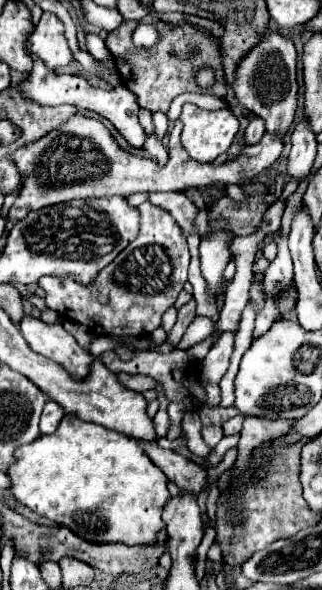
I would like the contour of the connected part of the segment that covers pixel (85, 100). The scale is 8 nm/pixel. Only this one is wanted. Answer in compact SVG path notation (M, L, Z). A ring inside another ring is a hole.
M27 50L27 54L33 58L33 68L29 72L29 76L17 84L17 92L27 98L33 100L41 106L57 106L57 104L71 104L83 110L91 110L97 112L99 116L105 116L123 136L125 140L135 146L141 148L145 142L145 132L137 120L137 112L139 112L139 104L135 102L135 94L131 94L131 90L127 90L125 86L117 86L113 90L103 90L103 88L93 88L83 76L71 76L71 74L57 74L55 70L47 68L45 62L41 62L31 50Z

